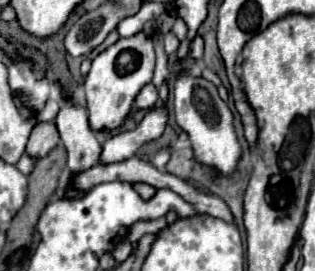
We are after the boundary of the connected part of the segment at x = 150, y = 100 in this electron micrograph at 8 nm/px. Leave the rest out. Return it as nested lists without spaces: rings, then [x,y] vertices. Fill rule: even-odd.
[[[146,84],[146,86],[138,92],[138,96],[136,96],[136,100],[134,100],[134,108],[136,108],[136,110],[148,110],[148,108],[152,108],[152,106],[156,104],[156,100],[158,100],[158,90],[156,90],[156,86],[154,86],[154,84]]]

